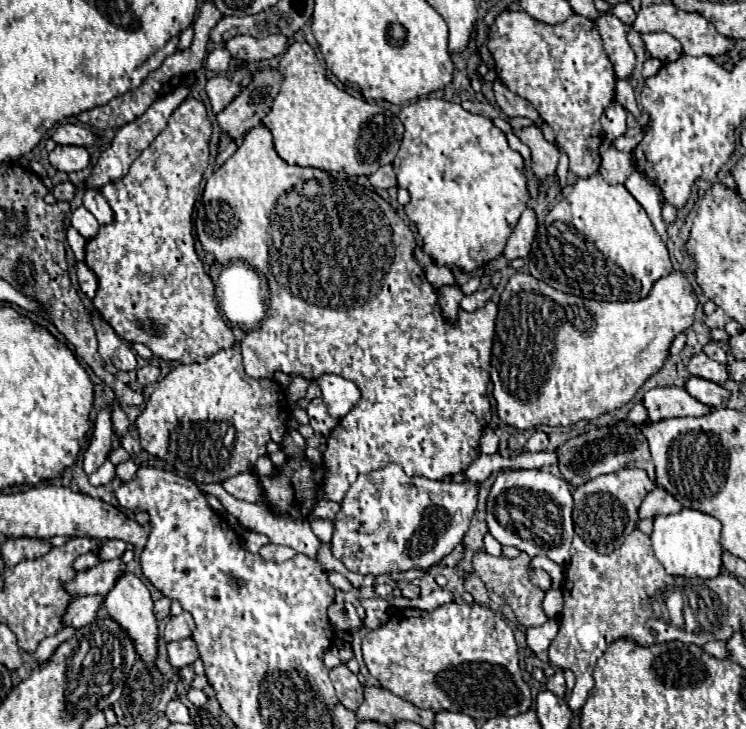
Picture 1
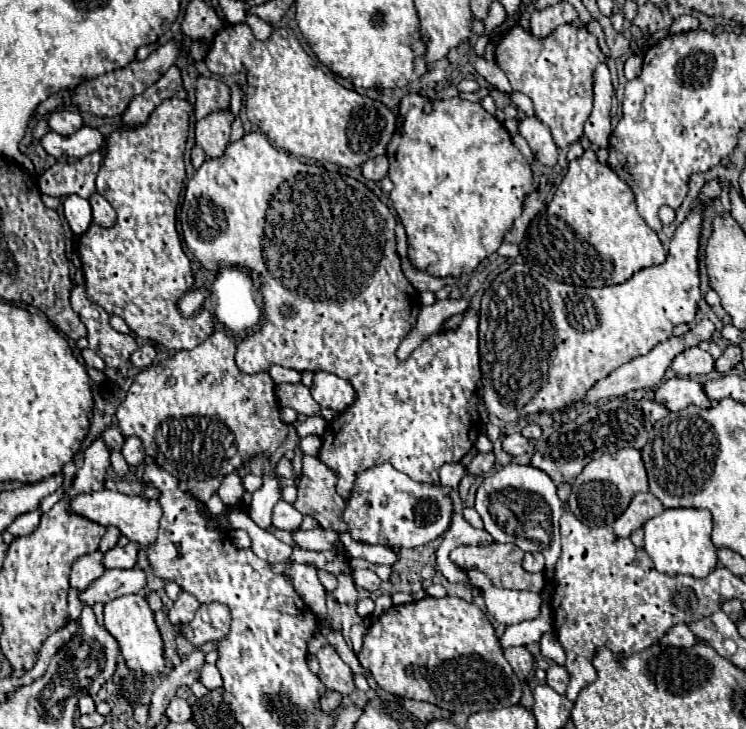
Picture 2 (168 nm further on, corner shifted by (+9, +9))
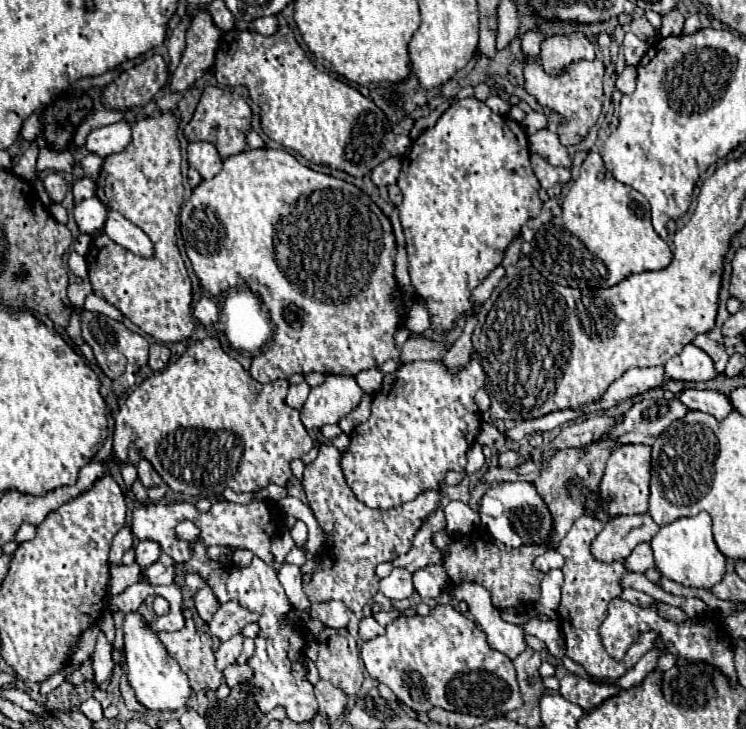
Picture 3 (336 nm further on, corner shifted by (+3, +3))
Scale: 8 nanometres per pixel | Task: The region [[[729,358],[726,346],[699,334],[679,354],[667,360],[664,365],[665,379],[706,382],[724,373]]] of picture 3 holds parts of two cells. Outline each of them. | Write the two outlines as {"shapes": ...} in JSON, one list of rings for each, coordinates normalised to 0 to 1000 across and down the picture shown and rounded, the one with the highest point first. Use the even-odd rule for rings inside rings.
{"shapes":[[[[937,458],[930,462],[928,472],[934,475],[934,477],[940,477],[940,480],[944,480],[946,486],[953,490],[961,513],[971,512],[975,495],[979,491],[973,481],[973,475],[964,469],[958,469],[958,466],[953,466],[953,464],[945,458]]],[[[921,472],[890,501],[891,520],[918,524],[946,524],[961,516],[956,494],[940,477]]]]}

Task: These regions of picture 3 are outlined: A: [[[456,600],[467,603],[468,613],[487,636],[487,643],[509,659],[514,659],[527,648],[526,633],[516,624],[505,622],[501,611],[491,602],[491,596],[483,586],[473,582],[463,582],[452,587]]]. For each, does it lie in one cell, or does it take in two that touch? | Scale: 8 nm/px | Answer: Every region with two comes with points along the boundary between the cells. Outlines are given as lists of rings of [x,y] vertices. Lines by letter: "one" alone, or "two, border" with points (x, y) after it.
A: one

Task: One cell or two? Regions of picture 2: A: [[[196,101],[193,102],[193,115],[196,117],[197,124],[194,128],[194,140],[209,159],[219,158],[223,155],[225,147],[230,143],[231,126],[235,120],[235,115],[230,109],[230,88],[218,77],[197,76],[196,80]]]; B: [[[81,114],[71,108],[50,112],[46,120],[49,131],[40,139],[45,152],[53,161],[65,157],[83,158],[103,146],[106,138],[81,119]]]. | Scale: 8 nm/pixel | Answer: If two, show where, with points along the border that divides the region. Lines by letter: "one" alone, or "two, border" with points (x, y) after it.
A: two, border (229, 107), (210, 111), (197, 121)
B: two, border (86, 123), (68, 135), (49, 131)

